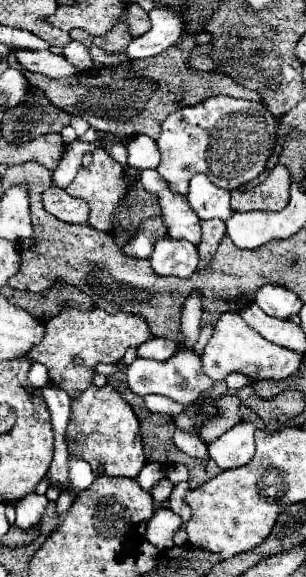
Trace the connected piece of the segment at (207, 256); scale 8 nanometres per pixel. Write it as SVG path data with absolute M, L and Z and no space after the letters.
M220 219L202 221L200 225L202 225L202 241L198 243L196 249L200 255L200 267L204 267L214 257L220 239L226 235L226 227L224 227L224 221L220 221Z

